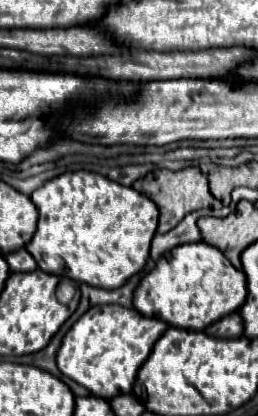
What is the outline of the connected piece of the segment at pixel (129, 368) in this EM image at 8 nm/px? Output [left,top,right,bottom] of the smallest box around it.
[58,304,166,400]

